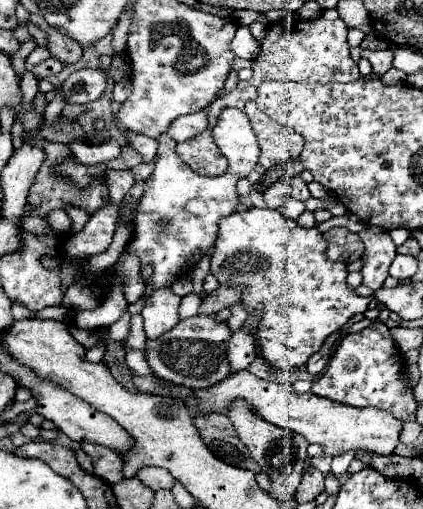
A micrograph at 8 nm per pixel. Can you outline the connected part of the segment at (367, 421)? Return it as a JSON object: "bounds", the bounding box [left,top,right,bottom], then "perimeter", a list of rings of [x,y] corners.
{"bounds":[133,371,403,457],"perimeter":[[[249,371],[233,373],[227,379],[219,381],[213,387],[207,387],[207,389],[187,389],[187,387],[175,387],[171,383],[165,389],[161,389],[159,379],[155,375],[153,377],[133,375],[133,383],[139,391],[145,391],[145,393],[161,393],[161,395],[173,395],[173,397],[197,395],[203,399],[201,411],[223,413],[233,399],[245,399],[265,421],[275,423],[287,431],[303,435],[309,443],[321,445],[323,455],[331,455],[331,457],[337,457],[351,449],[373,451],[379,455],[393,455],[393,451],[401,439],[401,429],[403,429],[403,421],[395,419],[393,415],[389,415],[381,409],[375,409],[375,407],[355,409],[355,407],[349,407],[343,403],[335,403],[331,399],[317,397],[313,393],[299,395],[299,393],[295,393],[295,389],[291,385],[265,381],[265,379],[251,375]]]}

